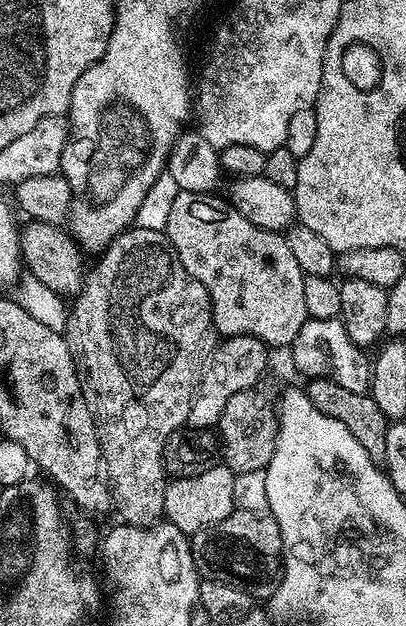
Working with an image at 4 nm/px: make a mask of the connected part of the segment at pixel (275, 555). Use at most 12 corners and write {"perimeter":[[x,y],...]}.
{"perimeter":[[236,510],[193,533],[202,580],[266,602],[282,581],[276,518]]}

